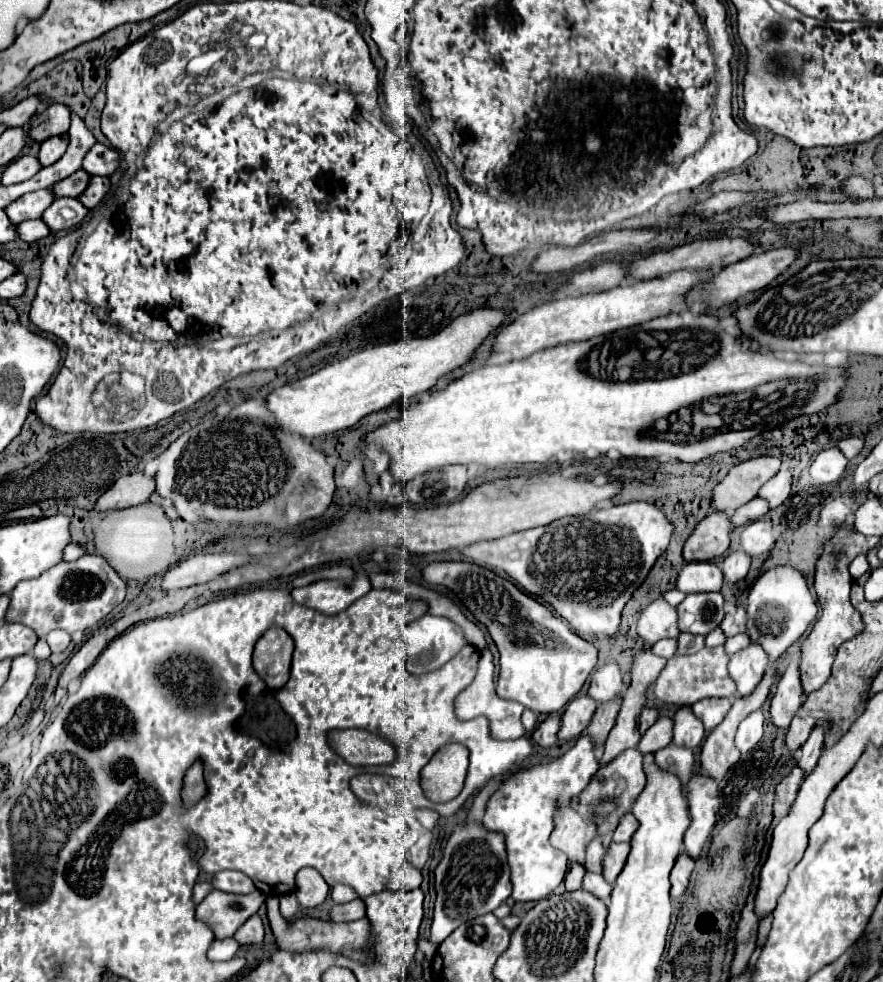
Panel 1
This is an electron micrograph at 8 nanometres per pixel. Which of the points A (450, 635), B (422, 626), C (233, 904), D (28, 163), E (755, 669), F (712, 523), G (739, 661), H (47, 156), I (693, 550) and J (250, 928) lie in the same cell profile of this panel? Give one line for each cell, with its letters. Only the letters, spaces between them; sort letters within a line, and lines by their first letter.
A B
C
D
E G
F I
H
J

